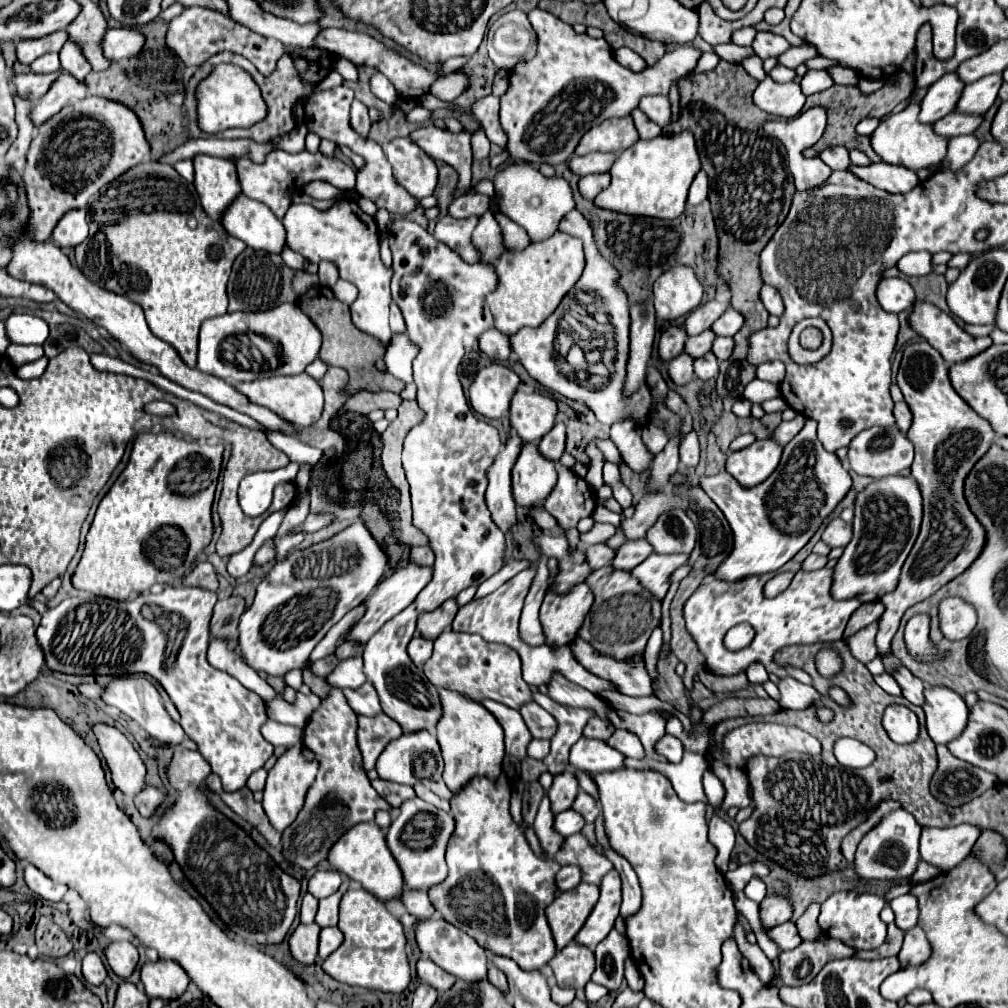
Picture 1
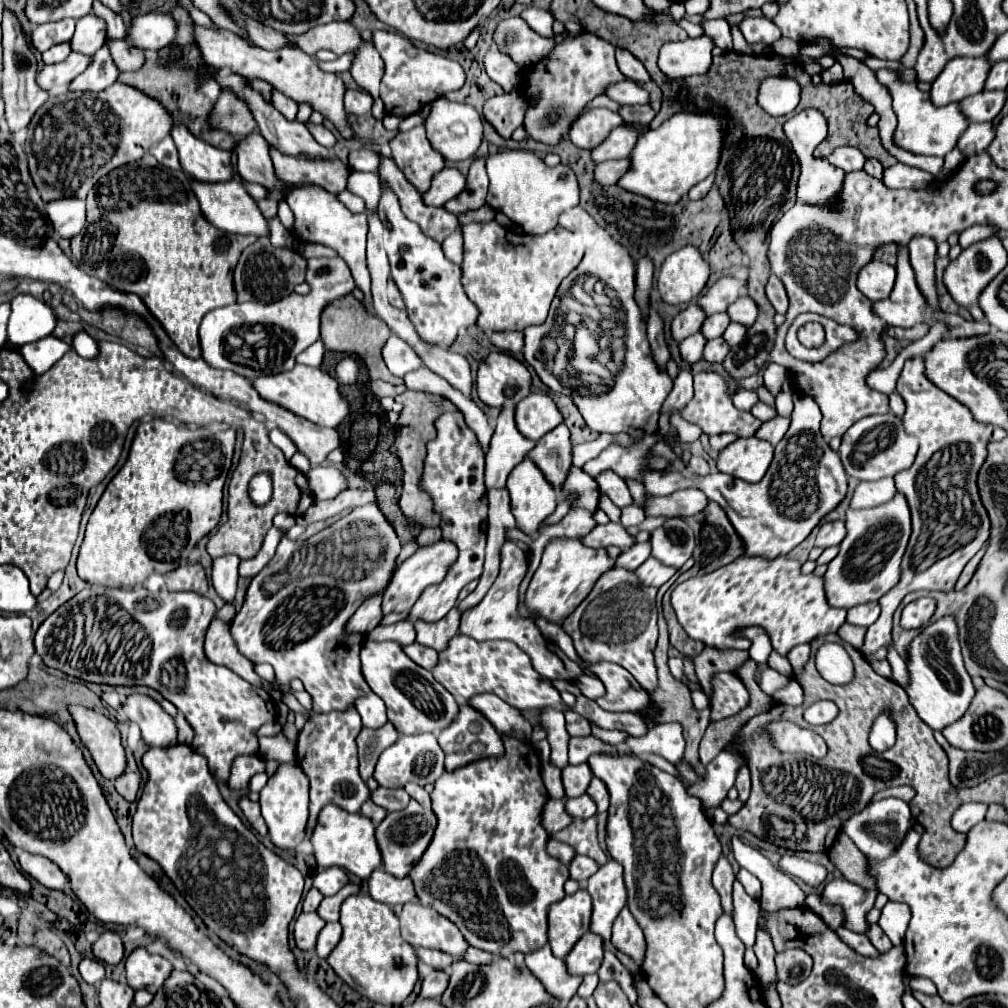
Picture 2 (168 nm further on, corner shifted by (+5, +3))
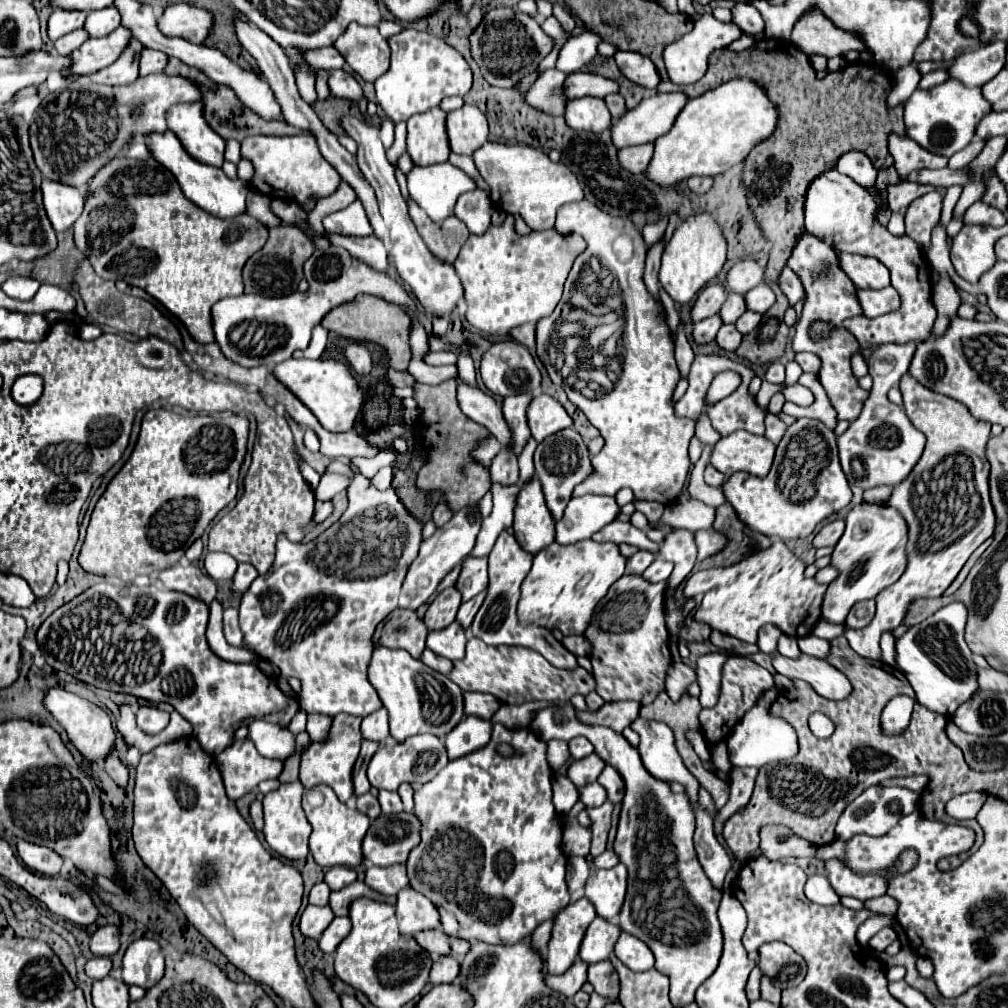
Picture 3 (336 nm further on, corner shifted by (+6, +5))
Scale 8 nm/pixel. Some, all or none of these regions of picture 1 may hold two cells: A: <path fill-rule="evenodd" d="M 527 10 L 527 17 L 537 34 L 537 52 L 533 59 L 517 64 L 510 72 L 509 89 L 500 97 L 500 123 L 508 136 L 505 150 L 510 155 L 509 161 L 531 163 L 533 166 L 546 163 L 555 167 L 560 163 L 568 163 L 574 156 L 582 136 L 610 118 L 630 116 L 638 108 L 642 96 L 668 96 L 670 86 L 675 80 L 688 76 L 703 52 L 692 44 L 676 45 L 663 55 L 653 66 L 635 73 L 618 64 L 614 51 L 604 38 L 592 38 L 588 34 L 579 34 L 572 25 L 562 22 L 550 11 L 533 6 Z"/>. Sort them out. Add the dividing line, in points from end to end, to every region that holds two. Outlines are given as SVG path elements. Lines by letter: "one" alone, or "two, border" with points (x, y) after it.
A: one

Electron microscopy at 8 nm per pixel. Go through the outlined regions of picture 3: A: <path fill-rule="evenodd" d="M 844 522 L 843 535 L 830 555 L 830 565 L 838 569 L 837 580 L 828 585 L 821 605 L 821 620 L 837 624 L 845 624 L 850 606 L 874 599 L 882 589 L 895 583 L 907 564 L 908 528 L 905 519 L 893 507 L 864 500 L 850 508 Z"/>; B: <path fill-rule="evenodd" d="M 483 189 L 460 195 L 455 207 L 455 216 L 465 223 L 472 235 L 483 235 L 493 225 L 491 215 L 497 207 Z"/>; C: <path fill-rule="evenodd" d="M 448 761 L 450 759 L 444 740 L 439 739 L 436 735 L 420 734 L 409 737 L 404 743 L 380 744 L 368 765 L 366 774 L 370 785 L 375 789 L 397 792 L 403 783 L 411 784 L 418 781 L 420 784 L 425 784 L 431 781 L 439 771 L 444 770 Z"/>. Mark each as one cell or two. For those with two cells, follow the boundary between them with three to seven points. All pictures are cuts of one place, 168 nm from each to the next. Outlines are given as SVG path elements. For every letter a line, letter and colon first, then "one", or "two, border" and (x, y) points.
A: one
B: one
C: one

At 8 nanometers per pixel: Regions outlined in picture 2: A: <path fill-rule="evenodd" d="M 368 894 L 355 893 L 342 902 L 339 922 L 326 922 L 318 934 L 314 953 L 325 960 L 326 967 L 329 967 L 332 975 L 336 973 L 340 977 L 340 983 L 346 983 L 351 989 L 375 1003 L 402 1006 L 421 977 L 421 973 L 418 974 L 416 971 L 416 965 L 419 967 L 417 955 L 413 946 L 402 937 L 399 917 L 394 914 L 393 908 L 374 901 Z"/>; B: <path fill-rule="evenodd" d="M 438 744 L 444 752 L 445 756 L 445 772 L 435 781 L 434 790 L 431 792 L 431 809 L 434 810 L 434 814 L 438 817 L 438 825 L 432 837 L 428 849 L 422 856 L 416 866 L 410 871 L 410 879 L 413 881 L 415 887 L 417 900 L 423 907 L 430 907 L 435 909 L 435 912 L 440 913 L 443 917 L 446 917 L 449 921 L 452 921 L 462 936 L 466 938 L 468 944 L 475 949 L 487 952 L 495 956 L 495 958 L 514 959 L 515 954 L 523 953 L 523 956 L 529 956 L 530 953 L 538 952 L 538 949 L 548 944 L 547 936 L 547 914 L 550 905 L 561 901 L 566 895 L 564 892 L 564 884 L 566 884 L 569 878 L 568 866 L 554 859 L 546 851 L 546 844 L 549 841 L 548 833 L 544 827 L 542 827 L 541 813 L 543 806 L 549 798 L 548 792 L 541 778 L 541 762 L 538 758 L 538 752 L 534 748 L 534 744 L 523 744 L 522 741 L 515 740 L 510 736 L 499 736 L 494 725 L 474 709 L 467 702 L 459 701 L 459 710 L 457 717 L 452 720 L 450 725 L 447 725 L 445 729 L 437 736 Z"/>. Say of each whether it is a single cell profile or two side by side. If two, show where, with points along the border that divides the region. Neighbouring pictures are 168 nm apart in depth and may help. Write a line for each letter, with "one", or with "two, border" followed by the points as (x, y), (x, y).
A: two, border (339, 921), (342, 934), (324, 959)
B: two, border (502, 736), (504, 747), (502, 756), (479, 758), (445, 772)

